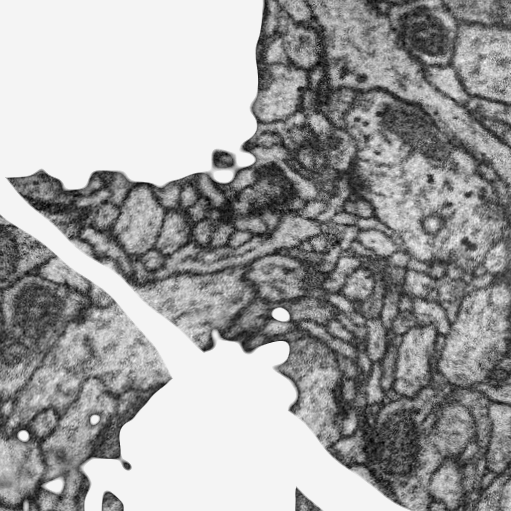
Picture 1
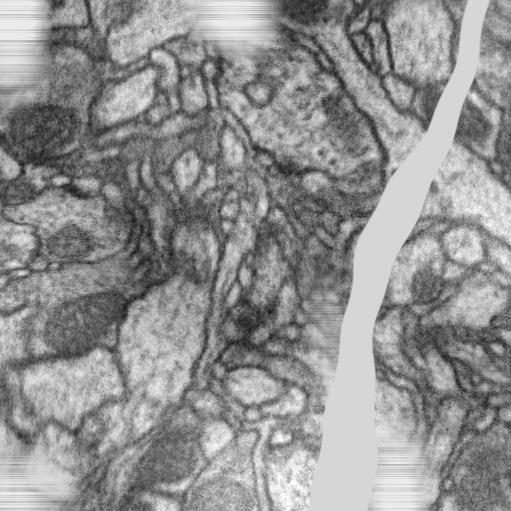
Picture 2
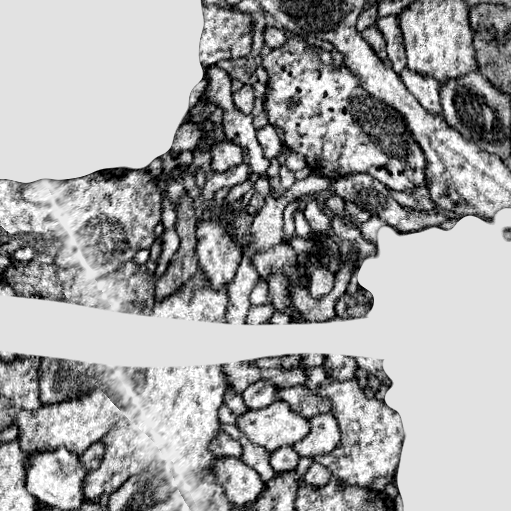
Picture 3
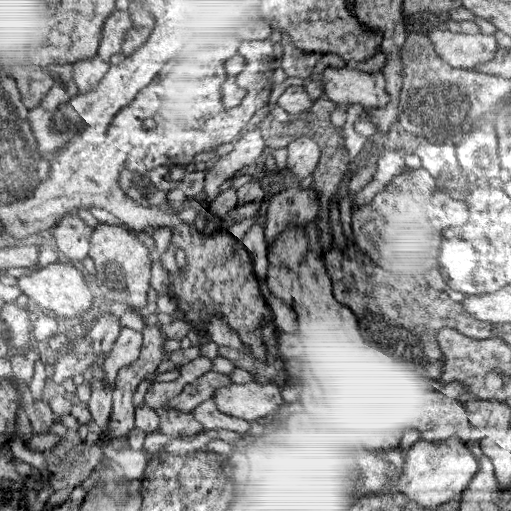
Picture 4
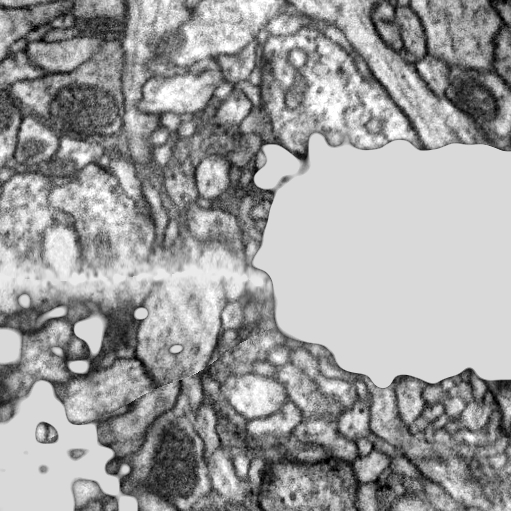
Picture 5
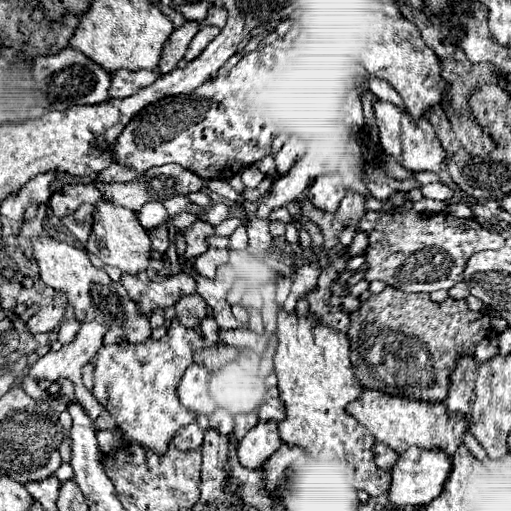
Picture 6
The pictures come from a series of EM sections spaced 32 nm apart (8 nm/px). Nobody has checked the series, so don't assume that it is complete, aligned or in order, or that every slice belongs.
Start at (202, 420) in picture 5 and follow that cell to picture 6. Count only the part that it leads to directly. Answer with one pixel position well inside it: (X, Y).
(275, 410)

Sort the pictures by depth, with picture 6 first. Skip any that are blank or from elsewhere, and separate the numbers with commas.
6, 3, 1, 2, 4, 5

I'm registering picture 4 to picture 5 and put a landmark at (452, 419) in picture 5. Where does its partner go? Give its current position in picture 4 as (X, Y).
(63, 421)

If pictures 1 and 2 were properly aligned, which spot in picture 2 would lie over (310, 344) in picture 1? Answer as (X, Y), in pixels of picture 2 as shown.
(126, 222)

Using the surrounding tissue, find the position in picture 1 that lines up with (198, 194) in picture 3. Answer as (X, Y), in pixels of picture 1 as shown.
(324, 299)

